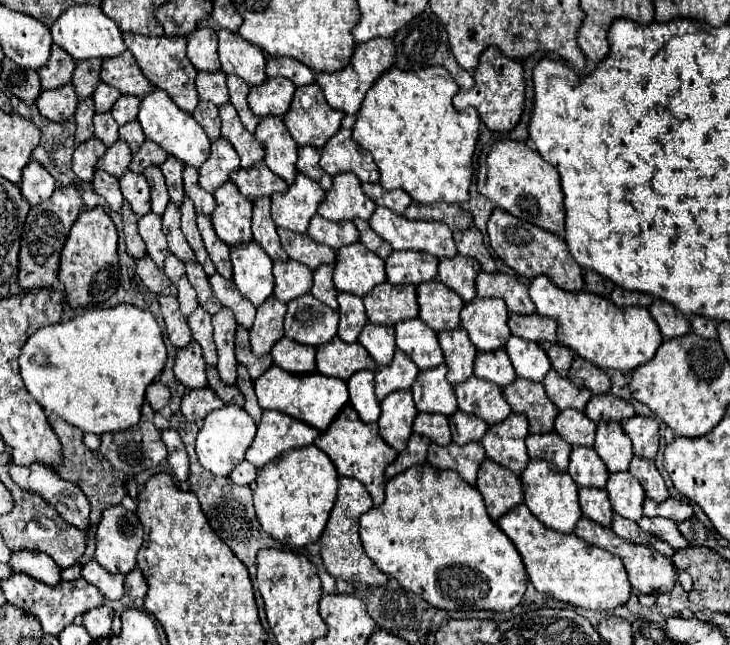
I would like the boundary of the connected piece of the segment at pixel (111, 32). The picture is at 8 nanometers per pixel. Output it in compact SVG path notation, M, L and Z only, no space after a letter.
M73 5L51 25L51 35L53 43L63 47L75 61L93 57L109 59L121 55L127 49L123 43L123 33L115 25L115 21L109 19L97 5Z

